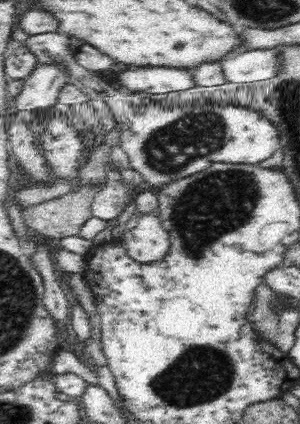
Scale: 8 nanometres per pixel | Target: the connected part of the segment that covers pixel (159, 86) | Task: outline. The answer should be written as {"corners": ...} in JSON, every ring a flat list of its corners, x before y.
{"corners":[[141,67,128,69,118,77,122,88,131,93,155,95,186,91,196,87,191,71,186,69,170,69,170,67]]}

